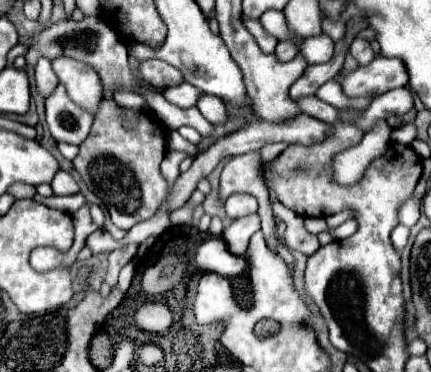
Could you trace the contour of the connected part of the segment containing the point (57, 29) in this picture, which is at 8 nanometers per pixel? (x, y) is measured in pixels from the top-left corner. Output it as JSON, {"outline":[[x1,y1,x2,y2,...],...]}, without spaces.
{"outline":[[86,16,82,22,64,20,64,22,52,24,52,26,44,28,36,38,32,38,28,46,30,46,30,50,26,54,28,66,36,66,36,60,40,56,54,60,54,58,66,54,70,58,76,58,80,62,94,66,102,84,112,92,116,92,118,86,134,86,136,84,132,70,128,66,128,48,124,46,124,42,118,38,118,34,100,16]]}

